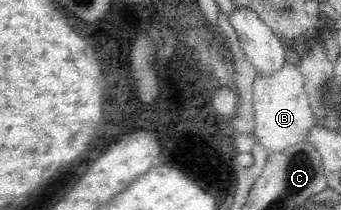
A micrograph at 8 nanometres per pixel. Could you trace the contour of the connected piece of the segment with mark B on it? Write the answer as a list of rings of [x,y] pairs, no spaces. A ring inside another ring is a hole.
[[[287,60],[283,65],[272,74],[263,75],[256,71],[252,85],[252,108],[254,111],[254,135],[257,141],[261,142],[269,152],[275,150],[281,151],[294,143],[306,139],[308,129],[314,125],[314,117],[311,113],[308,95],[305,91],[305,82],[303,74],[300,72],[300,66]]]

